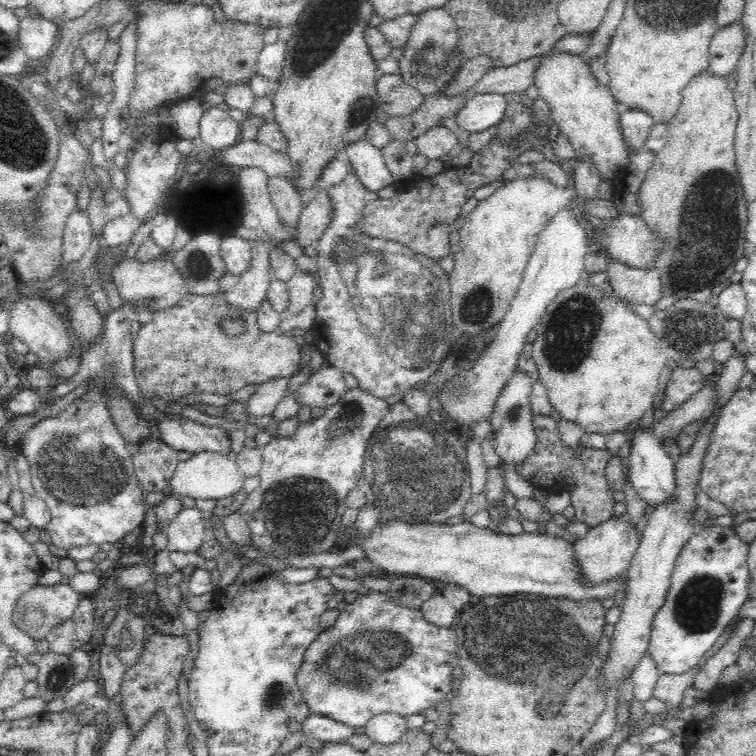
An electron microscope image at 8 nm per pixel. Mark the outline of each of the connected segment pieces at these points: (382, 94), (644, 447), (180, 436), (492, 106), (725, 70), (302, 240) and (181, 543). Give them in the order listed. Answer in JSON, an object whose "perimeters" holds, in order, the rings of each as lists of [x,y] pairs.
{"perimeters":[[[[379,73],[376,90],[380,99],[380,108],[389,117],[412,114],[426,99],[420,91],[407,86],[398,73]]],[[[648,428],[636,429],[631,437],[627,436],[627,440],[631,444],[629,480],[636,494],[653,507],[669,501],[674,494],[676,469],[674,469],[675,464],[662,443],[652,435],[652,429]]],[[[166,413],[169,417],[160,418],[160,421],[156,421],[159,432],[161,433],[162,441],[166,442],[168,446],[173,449],[184,450],[184,452],[192,452],[196,454],[199,452],[210,451],[213,453],[227,456],[230,452],[230,431],[226,431],[218,426],[206,426],[197,422],[190,422],[182,418],[172,418],[172,415]]],[[[474,93],[474,96],[469,98],[468,102],[455,114],[455,122],[469,133],[486,130],[494,124],[499,124],[507,104],[504,94]]],[[[740,21],[717,29],[709,46],[710,73],[726,77],[735,70],[744,52],[744,46],[746,46],[746,31]]],[[[321,191],[301,211],[298,220],[298,246],[303,249],[315,245],[323,236],[332,218],[334,218],[332,198],[328,191]]],[[[198,507],[180,510],[166,528],[168,550],[195,552],[203,543],[204,524],[203,511]]]]}

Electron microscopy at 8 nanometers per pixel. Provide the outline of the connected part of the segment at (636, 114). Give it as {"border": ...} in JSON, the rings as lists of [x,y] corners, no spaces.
{"border":[[[618,103],[619,121],[624,141],[628,145],[629,152],[636,153],[644,149],[646,139],[655,123],[648,112],[640,109],[632,109],[624,103]]]}

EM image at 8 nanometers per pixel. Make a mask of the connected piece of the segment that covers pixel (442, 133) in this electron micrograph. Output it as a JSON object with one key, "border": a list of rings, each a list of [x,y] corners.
{"border":[[[442,124],[429,128],[426,132],[415,138],[419,154],[429,160],[444,159],[450,150],[457,144],[457,137],[452,131]]]}

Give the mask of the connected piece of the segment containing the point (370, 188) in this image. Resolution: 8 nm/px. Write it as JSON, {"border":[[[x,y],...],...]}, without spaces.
{"border":[[[359,140],[345,146],[350,169],[356,172],[358,181],[368,192],[378,194],[378,191],[390,186],[396,180],[388,170],[383,154],[379,148],[372,146],[368,141]]]}

